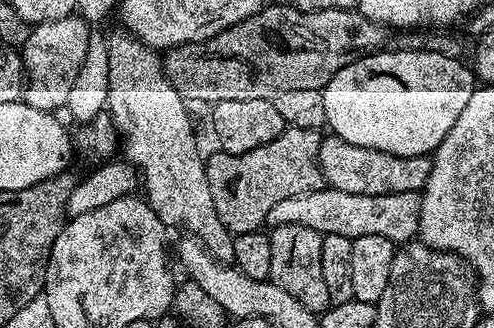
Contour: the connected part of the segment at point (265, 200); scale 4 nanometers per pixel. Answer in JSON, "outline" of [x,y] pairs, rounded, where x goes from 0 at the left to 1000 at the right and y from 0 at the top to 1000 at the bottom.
{"outline":[[[579,387],[571,412],[557,418],[557,430],[540,430],[540,442],[524,442],[524,454],[508,454],[508,466],[470,473],[439,454],[433,457],[431,476],[415,485],[419,564],[427,564],[427,613],[435,613],[435,649],[443,649],[443,674],[460,686],[470,716],[530,701],[538,689],[545,643],[557,637],[565,613],[581,613],[581,601],[619,595],[626,582],[648,582],[660,567],[646,491],[652,421],[650,399]]]}

